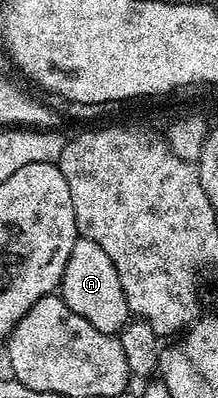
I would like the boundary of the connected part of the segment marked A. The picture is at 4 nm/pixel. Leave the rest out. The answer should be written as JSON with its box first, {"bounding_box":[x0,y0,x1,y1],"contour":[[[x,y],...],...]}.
{"bounding_box":[60,236,132,335],"contour":[[[81,236],[76,244],[72,244],[72,256],[68,256],[68,264],[64,268],[60,296],[76,316],[84,316],[92,328],[105,334],[117,335],[132,318],[116,264],[108,260],[108,252],[104,252],[100,244]]]}

